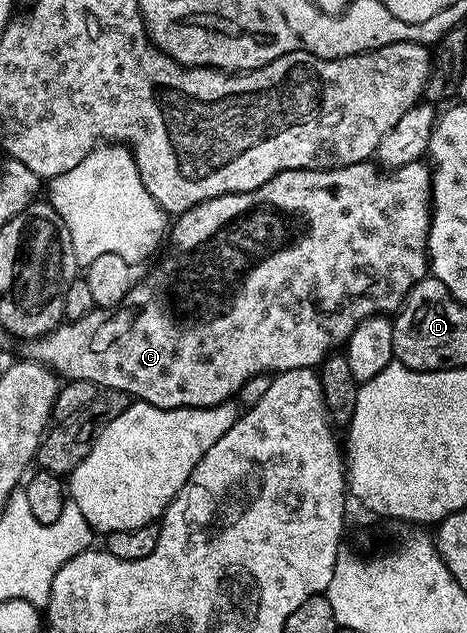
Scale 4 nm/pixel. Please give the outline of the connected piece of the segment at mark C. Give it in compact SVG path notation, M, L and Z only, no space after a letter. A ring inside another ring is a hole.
M414 160L411 164L405 164L393 170L379 170L373 163L363 162L361 164L353 164L352 166L344 166L343 168L301 168L300 170L284 170L278 172L272 178L268 178L268 182L264 182L264 186L256 186L256 190L248 190L247 192L233 192L232 194L224 194L217 196L211 200L200 202L194 208L189 208L187 212L181 213L177 217L178 220L173 221L172 227L168 232L168 244L170 240L170 253L159 262L158 268L154 268L146 277L139 279L135 283L134 288L126 296L126 303L119 304L113 310L95 310L84 314L84 318L79 320L66 320L53 328L48 334L37 336L34 340L25 341L21 345L21 355L27 360L34 360L37 364L43 364L45 368L50 369L59 377L66 380L83 380L84 382L92 382L97 384L99 389L109 390L115 388L126 393L127 396L135 401L143 404L151 404L157 408L215 408L217 404L225 404L231 398L237 397L240 386L244 386L244 382L248 382L254 376L264 376L267 374L277 374L287 372L288 370L300 370L301 368L317 369L327 356L331 355L335 350L341 349L346 341L350 339L352 330L356 330L356 326L360 326L360 322L364 322L370 316L385 316L387 314L397 313L405 302L406 296L412 290L412 286L416 286L416 282L420 282L428 275L428 253L426 243L430 237L430 178L432 168L429 163L422 160Z

